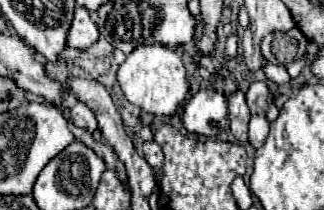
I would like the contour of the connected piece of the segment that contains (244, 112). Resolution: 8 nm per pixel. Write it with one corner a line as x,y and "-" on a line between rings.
238,88
236,92
230,94
228,98
228,118
230,118
230,132
240,144
248,142
248,122
250,120
250,110
246,106
246,96

